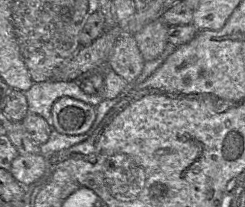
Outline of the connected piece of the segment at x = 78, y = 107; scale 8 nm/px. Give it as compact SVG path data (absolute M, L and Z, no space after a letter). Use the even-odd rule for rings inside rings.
M61 97L54 102L51 115L52 129L64 135L82 135L92 127L97 111L90 104L71 97Z

